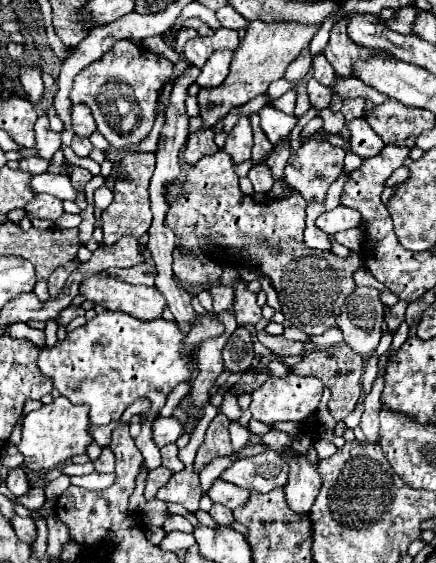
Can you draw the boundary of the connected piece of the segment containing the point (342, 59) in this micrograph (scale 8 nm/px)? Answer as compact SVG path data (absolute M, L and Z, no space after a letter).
M342 18L342 20L338 20L338 24L334 24L334 28L330 32L328 46L324 50L324 56L334 66L336 74L342 76L342 78L352 76L352 72L354 72L354 60L368 60L372 56L382 56L382 58L390 58L392 56L392 54L388 54L384 50L364 48L364 46L352 42L352 38L346 32L348 22L350 20Z

